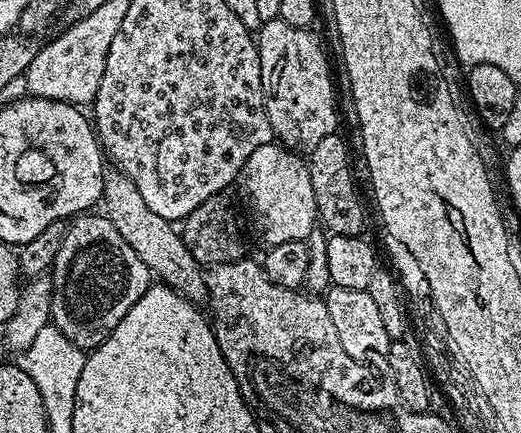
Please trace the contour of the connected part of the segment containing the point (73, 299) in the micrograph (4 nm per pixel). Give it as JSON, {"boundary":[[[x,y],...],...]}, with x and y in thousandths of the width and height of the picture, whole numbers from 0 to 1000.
{"boundary":[[[154,497],[129,522],[119,552],[117,577],[100,607],[96,637],[100,644],[100,737],[98,748],[107,753],[127,783],[134,783],[152,806],[175,811],[194,797],[200,781],[242,737],[250,709],[273,691],[286,658],[294,656],[294,633],[286,630],[280,607],[265,598],[257,570],[226,543],[219,515],[211,515],[198,497]]]}

